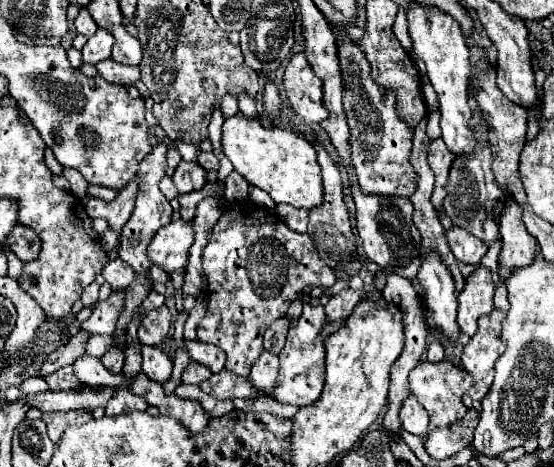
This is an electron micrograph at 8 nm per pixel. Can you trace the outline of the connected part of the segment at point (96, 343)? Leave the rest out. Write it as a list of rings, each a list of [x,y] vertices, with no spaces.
[[[94,334],[94,336],[90,338],[90,342],[86,344],[86,350],[88,350],[90,356],[100,358],[100,356],[108,350],[108,346],[110,346],[112,342],[114,342],[112,336],[100,336],[100,334]]]

